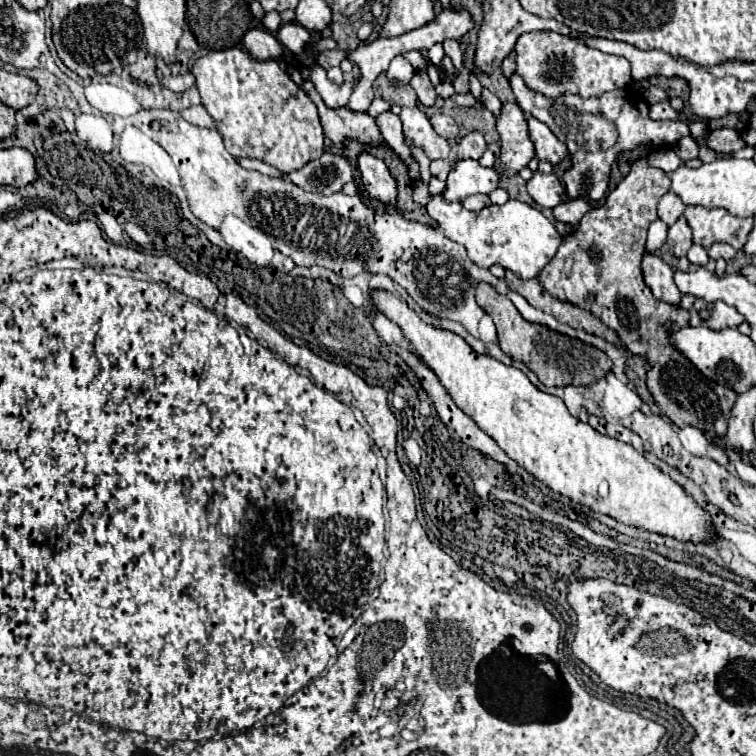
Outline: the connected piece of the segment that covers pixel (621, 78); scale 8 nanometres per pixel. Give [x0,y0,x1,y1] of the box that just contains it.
[516,32,632,98]

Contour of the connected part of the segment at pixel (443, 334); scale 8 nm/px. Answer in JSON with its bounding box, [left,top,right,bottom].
[372,288,712,542]

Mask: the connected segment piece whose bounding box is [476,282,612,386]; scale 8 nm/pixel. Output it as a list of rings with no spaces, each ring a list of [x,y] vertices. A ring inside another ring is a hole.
[[[480,282],[476,288],[476,302],[478,306],[492,316],[496,330],[498,330],[498,342],[500,348],[512,356],[514,360],[524,362],[544,386],[586,386],[594,384],[602,376],[606,376],[612,368],[612,360],[598,348],[578,340],[570,338],[566,334],[554,332],[548,326],[532,324],[520,316],[520,312],[514,308],[514,304],[508,300],[508,296],[500,294],[494,286],[488,282]]]

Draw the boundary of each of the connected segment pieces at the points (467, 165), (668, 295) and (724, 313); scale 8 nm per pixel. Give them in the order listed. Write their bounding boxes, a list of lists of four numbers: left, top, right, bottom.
[[442,160,500,202],[642,254,682,306],[690,298,744,330]]

